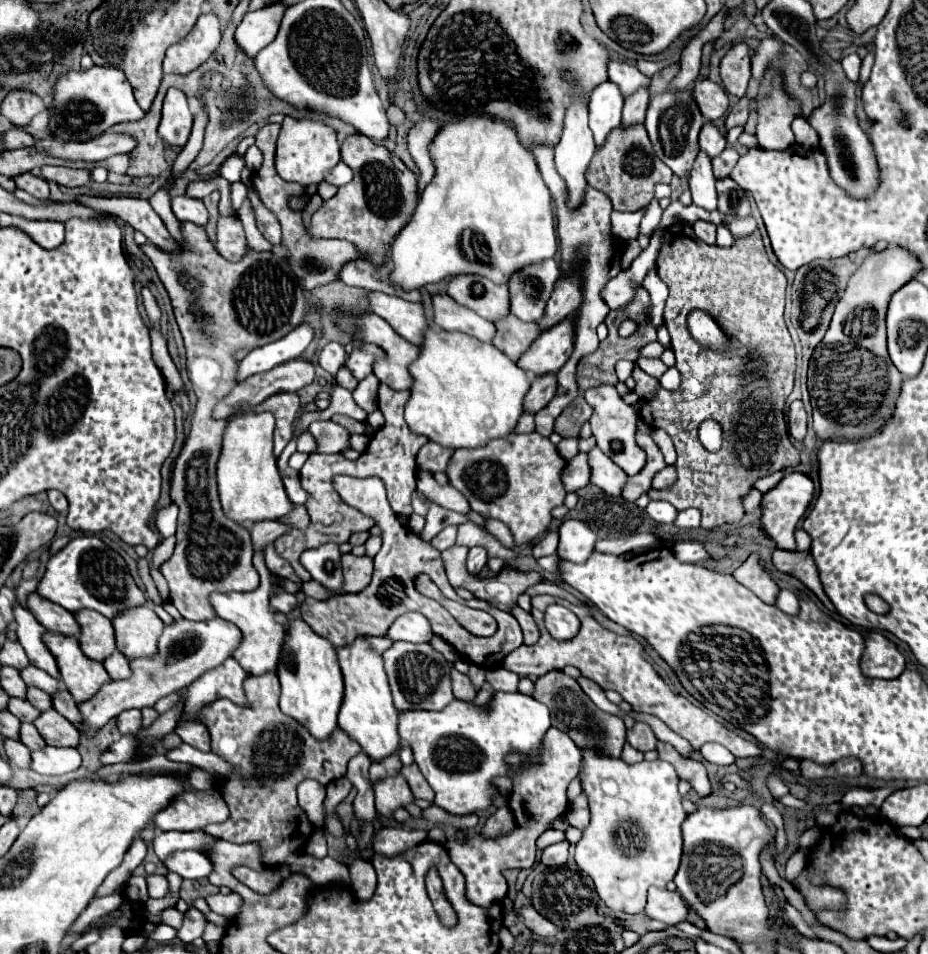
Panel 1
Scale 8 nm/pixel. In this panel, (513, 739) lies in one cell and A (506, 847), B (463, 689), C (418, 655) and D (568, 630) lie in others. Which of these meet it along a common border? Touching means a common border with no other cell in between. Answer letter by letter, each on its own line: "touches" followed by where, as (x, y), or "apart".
A: touches (523, 752)
B: touches (462, 700)
C: touches (426, 710)
D: apart

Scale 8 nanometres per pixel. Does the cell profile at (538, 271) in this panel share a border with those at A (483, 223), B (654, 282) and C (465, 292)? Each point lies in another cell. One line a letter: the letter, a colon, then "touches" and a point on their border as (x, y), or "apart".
A: touches (527, 265)
B: apart
C: touches (508, 298)

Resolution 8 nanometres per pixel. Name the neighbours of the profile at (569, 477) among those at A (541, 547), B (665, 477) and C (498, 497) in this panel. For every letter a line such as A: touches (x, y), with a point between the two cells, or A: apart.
A: apart
B: apart
C: touches (560, 477)

